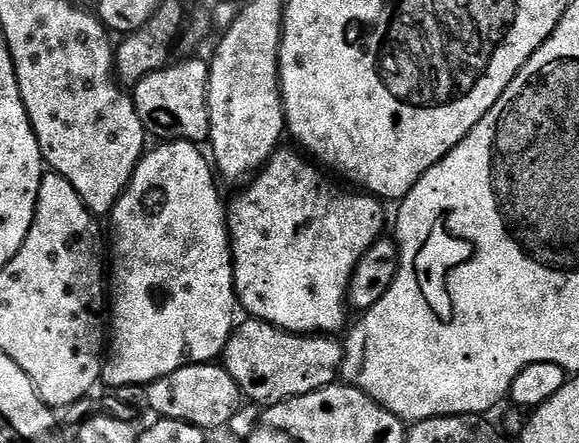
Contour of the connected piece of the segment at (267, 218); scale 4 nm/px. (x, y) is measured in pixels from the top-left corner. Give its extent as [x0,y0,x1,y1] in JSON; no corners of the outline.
[226,148,386,334]

